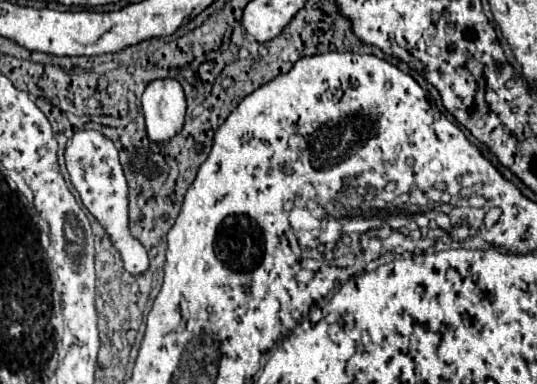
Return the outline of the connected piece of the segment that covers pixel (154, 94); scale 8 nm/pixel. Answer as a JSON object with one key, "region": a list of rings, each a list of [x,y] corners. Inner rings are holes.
{"region":[[[152,81],[142,95],[142,111],[146,117],[148,139],[166,143],[182,131],[186,115],[186,99],[178,81]]]}

